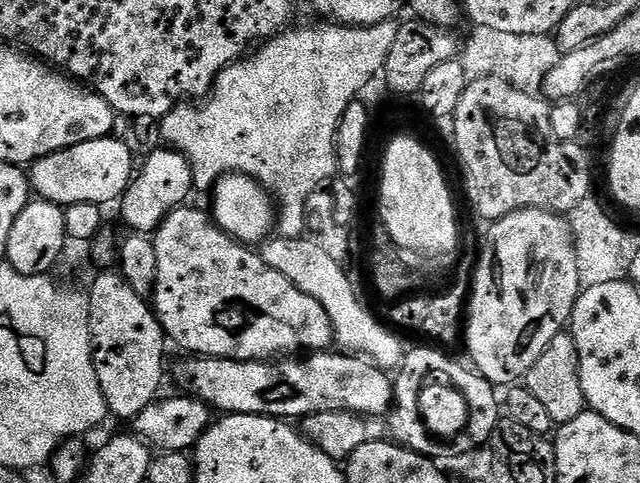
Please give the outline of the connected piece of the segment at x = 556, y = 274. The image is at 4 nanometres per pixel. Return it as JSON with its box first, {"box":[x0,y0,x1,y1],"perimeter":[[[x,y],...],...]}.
{"box":[464,208,584,386],"perimeter":[[[525,208],[524,210],[516,210],[489,225],[490,248],[483,247],[476,260],[468,311],[464,316],[464,341],[466,340],[466,348],[470,351],[471,361],[469,360],[469,363],[476,369],[478,375],[483,376],[485,380],[495,386],[517,385],[528,374],[528,370],[532,370],[532,366],[536,366],[536,358],[540,358],[540,354],[544,354],[544,349],[549,342],[552,342],[552,338],[569,325],[572,310],[575,308],[575,302],[578,301],[578,296],[584,285],[580,282],[580,270],[576,262],[576,250],[574,249],[576,236],[573,231],[570,233],[570,224],[566,220],[569,219],[565,215],[549,212],[546,208]]]}

